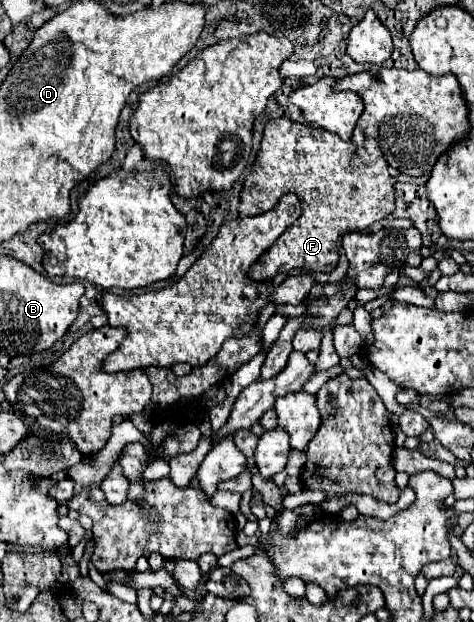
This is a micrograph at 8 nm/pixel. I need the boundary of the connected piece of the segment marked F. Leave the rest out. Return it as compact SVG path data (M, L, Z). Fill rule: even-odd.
M277 118L265 126L263 142L257 152L257 160L251 168L251 174L245 178L239 214L242 218L269 212L277 206L277 200L285 194L297 194L303 206L303 216L299 216L293 226L289 226L279 240L251 266L249 276L257 282L271 280L279 272L291 272L293 268L307 268L319 272L331 272L339 264L339 246L337 240L351 230L367 230L375 222L383 220L395 208L395 188L393 176L389 174L389 164L381 152L381 146L375 138L365 138L363 146L355 146L351 140L341 140L335 132L315 128L309 124L293 122L291 118Z

